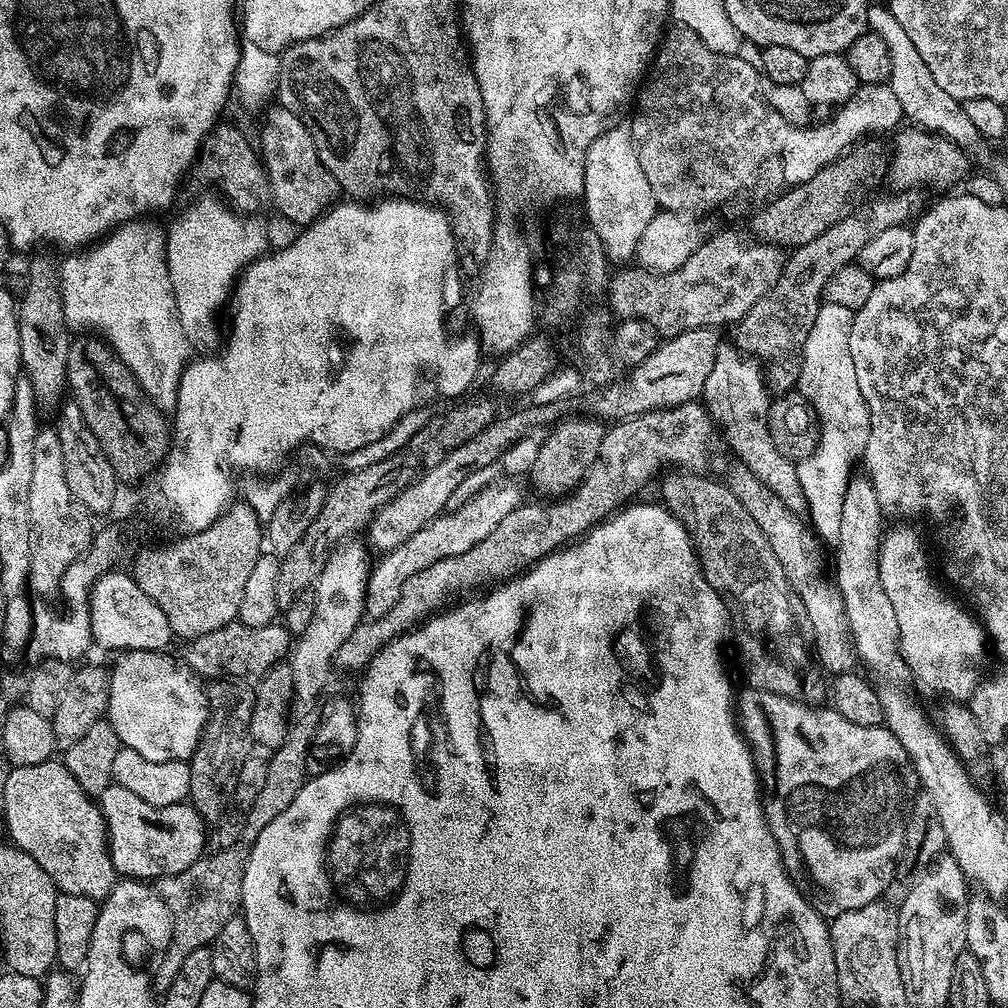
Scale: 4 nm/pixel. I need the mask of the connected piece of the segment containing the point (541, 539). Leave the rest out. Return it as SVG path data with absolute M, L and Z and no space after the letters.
M690 400L673 408L659 408L653 412L643 412L641 416L620 418L613 424L616 425L605 431L602 446L598 446L598 458L594 458L590 470L577 488L566 496L540 502L544 504L520 504L506 514L506 518L502 518L502 522L498 522L498 526L490 530L490 534L482 538L478 546L470 546L466 554L434 562L434 566L426 566L426 570L420 570L414 574L414 578L408 578L402 586L398 602L394 602L384 616L361 622L350 638L342 642L336 664L344 668L367 669L369 662L394 637L412 631L449 602L459 601L485 586L495 586L509 580L515 574L531 568L543 556L549 556L557 548L565 547L585 535L588 529L607 519L629 501L635 492L642 491L652 479L655 481L661 475L660 467L663 464L672 464L668 466L681 472L704 474L709 471L708 463L716 448L716 438L718 442L718 429L703 403Z

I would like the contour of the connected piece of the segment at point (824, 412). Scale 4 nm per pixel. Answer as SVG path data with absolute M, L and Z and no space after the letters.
M821 303L818 318L806 334L806 346L802 358L802 370L798 391L812 404L820 417L820 431L860 432L867 438L870 434L870 410L858 390L858 374L854 374L854 358L850 358L850 326L852 311L846 306Z

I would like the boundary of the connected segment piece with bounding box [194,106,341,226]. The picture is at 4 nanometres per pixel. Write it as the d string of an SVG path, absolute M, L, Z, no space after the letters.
M272 107L263 113L264 125L260 128L260 152L264 155L264 168L260 165L260 152L248 141L247 134L232 124L220 122L204 139L202 151L194 165L194 176L196 172L198 179L208 179L210 183L217 184L224 191L223 199L244 214L255 213L255 208L259 206L260 179L264 176L273 206L286 219L300 224L296 226L307 226L321 212L337 203L341 190L334 174L322 166L322 158L318 158L310 130L306 130L306 126L302 126L302 122L298 122L290 110Z

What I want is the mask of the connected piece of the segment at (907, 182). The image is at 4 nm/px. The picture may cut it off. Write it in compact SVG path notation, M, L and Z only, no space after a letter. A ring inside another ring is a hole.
M904 126L895 133L896 145L890 148L890 163L886 173L892 179L892 188L896 190L924 190L928 188L948 188L969 175L965 149L953 144L945 136L934 132L925 132L923 128Z

